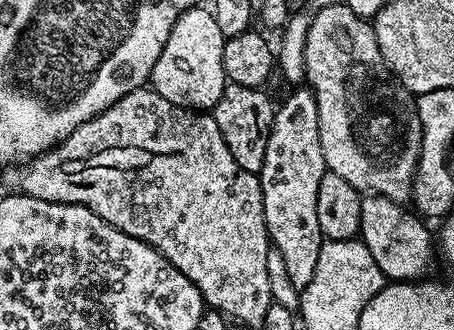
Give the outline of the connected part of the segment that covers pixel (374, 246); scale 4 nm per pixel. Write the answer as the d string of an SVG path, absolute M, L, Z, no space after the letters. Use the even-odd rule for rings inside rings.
M365 195L362 199L362 218L360 219L359 239L364 241L366 250L374 257L374 262L378 262L378 270L392 282L415 282L429 275L428 267L432 264L432 248L434 252L434 236L428 233L428 228L415 211L407 207L394 203L385 196Z

